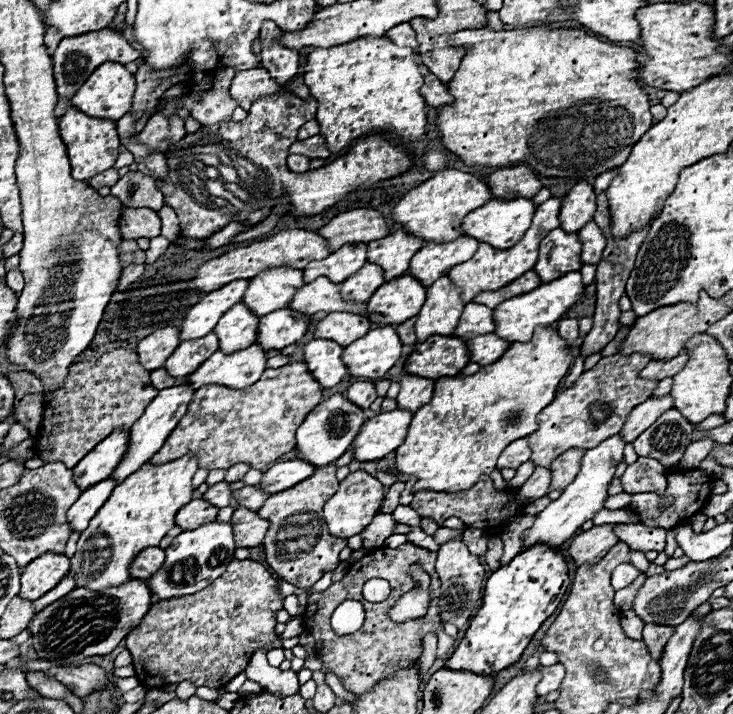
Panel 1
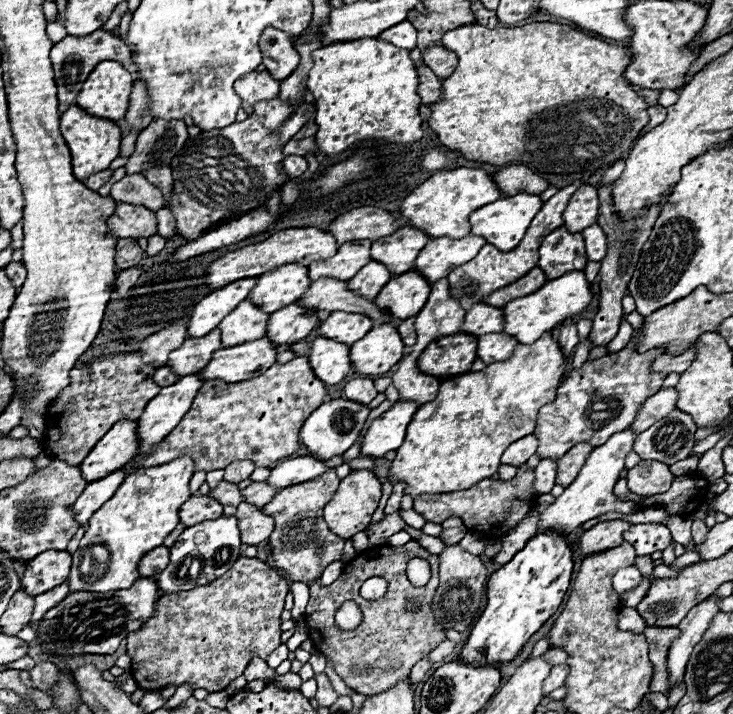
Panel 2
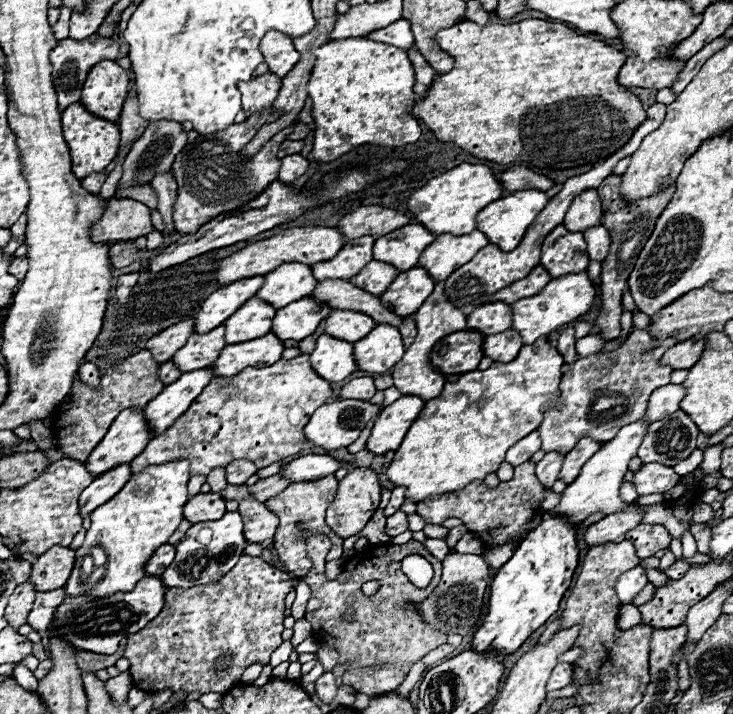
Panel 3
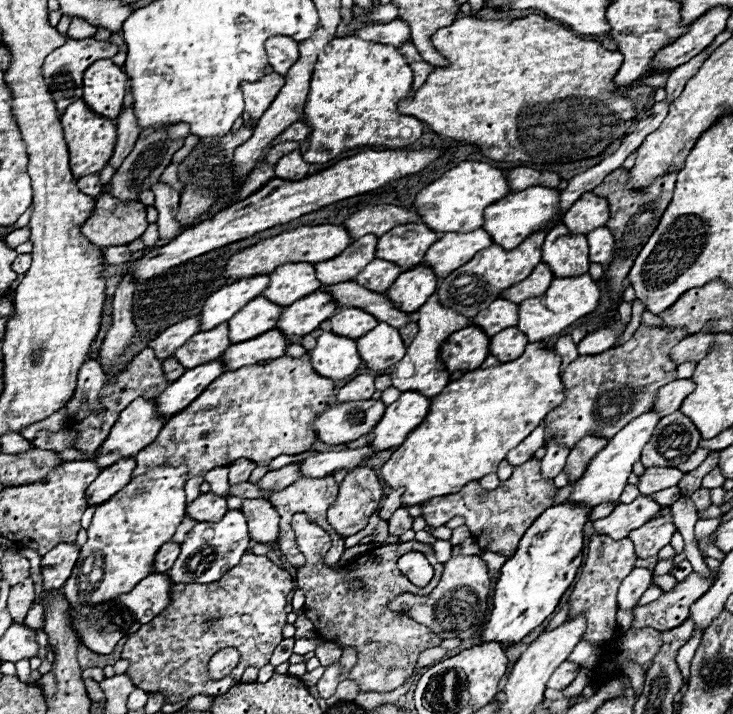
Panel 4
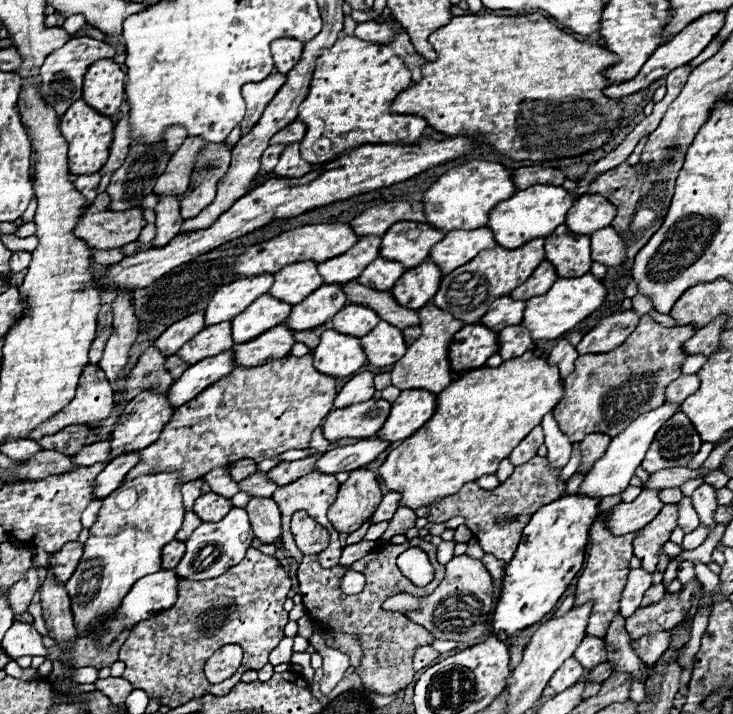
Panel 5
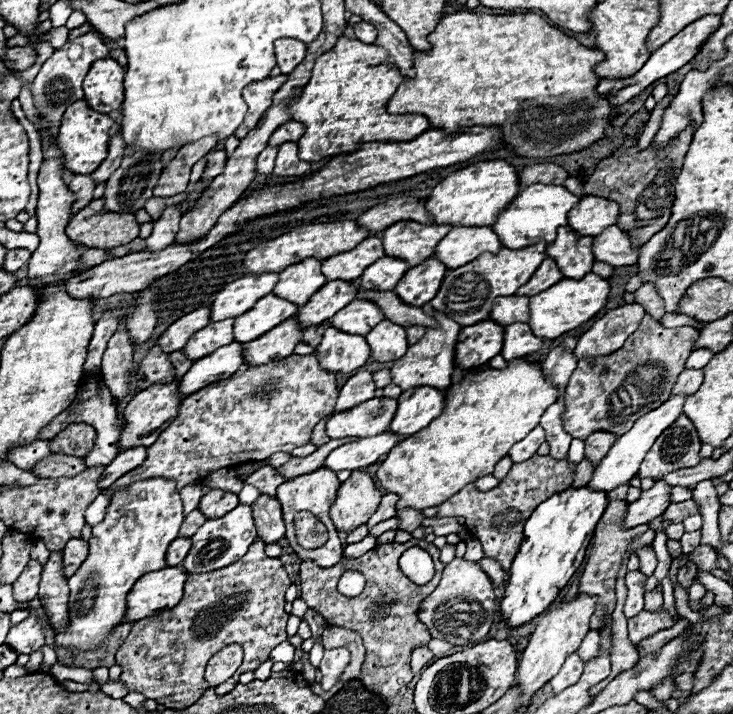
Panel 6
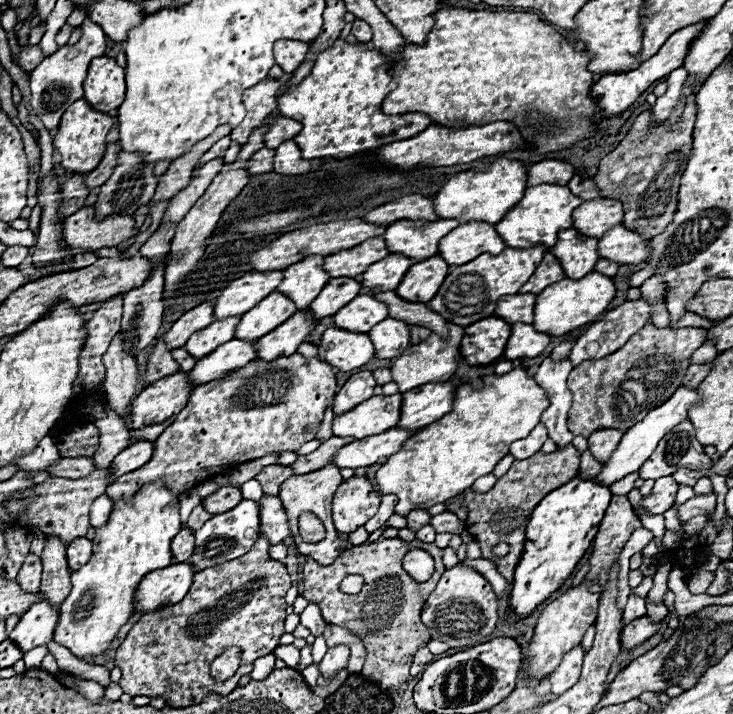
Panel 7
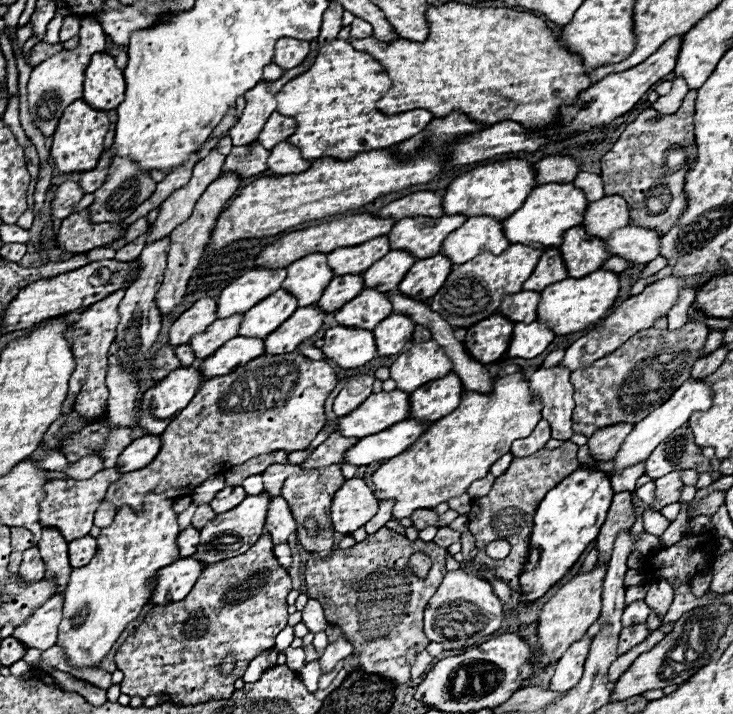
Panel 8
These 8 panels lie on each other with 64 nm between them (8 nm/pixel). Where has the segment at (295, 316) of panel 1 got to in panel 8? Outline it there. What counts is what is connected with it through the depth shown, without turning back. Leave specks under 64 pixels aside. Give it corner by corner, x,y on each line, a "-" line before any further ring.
362,274
334,276
334,280
324,290
324,294
318,300
318,304
324,306
324,310
334,312
340,306
344,306
344,302
350,302
352,298
356,298
362,290
364,290
364,278
362,278

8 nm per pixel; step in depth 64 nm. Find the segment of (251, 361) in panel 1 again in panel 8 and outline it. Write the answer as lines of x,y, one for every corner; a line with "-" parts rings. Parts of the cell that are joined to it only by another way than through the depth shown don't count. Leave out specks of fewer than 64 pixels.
318,304
298,308
292,318
288,318
278,330
264,338
266,354
288,354
294,352
306,338
312,338
324,322
326,312

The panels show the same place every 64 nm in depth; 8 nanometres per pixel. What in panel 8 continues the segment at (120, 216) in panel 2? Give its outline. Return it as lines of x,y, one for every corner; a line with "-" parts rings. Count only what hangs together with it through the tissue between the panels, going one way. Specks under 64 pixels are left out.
82,210
62,220
62,226
56,232
56,244
62,252
86,254
122,236
124,232
120,232
120,224
92,224
88,222
88,210

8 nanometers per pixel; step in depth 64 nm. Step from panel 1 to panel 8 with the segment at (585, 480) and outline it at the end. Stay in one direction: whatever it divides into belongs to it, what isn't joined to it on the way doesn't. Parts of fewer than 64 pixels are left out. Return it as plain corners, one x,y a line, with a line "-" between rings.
688,378
676,390
676,394
672,394
672,398
668,402
664,402
660,408
656,408
652,414
648,414
648,418
640,420
634,426
632,434
628,434
628,438
624,440
624,444
622,444
622,448
620,448
618,456
616,456
616,468
614,470
624,470
628,466
634,466
634,464
646,460
652,454
652,450
672,434
672,430
676,430
676,428
680,428
680,426
684,426
688,422
692,412
706,412
706,410
710,410
712,396
714,396
712,386
706,384
706,380

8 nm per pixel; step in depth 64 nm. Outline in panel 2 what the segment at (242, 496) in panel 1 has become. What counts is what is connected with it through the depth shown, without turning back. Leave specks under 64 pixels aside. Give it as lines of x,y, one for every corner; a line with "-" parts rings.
254,482
248,488
244,488
244,498
246,498
246,502
252,502
254,506
262,508
264,504
268,504
274,498
276,492
278,492
278,488
270,486
268,482

